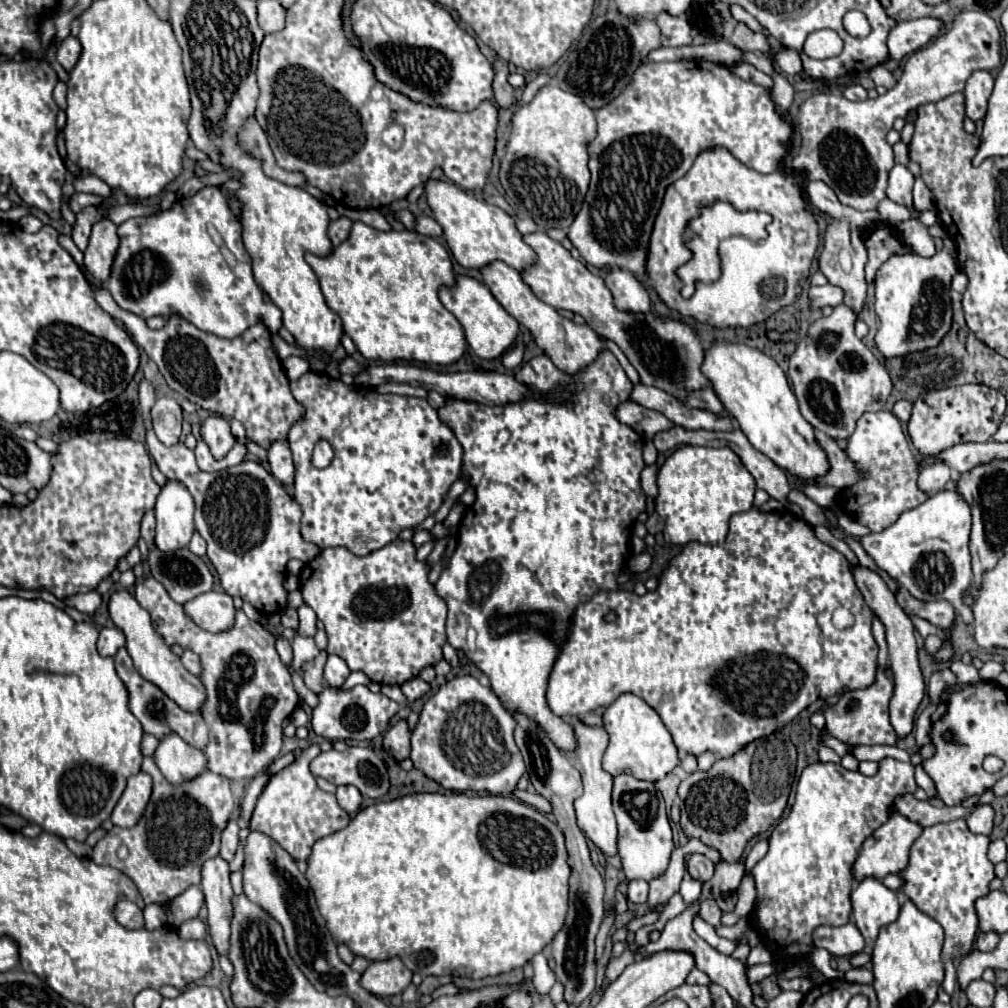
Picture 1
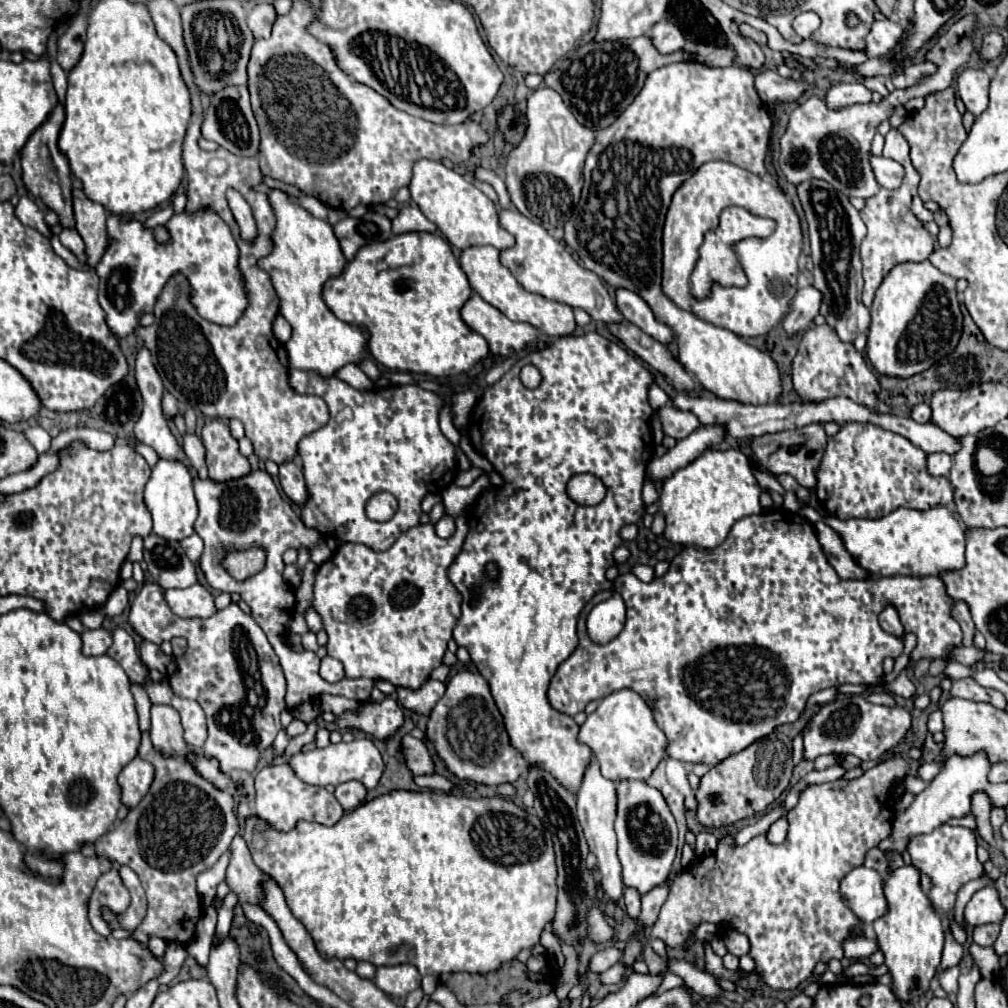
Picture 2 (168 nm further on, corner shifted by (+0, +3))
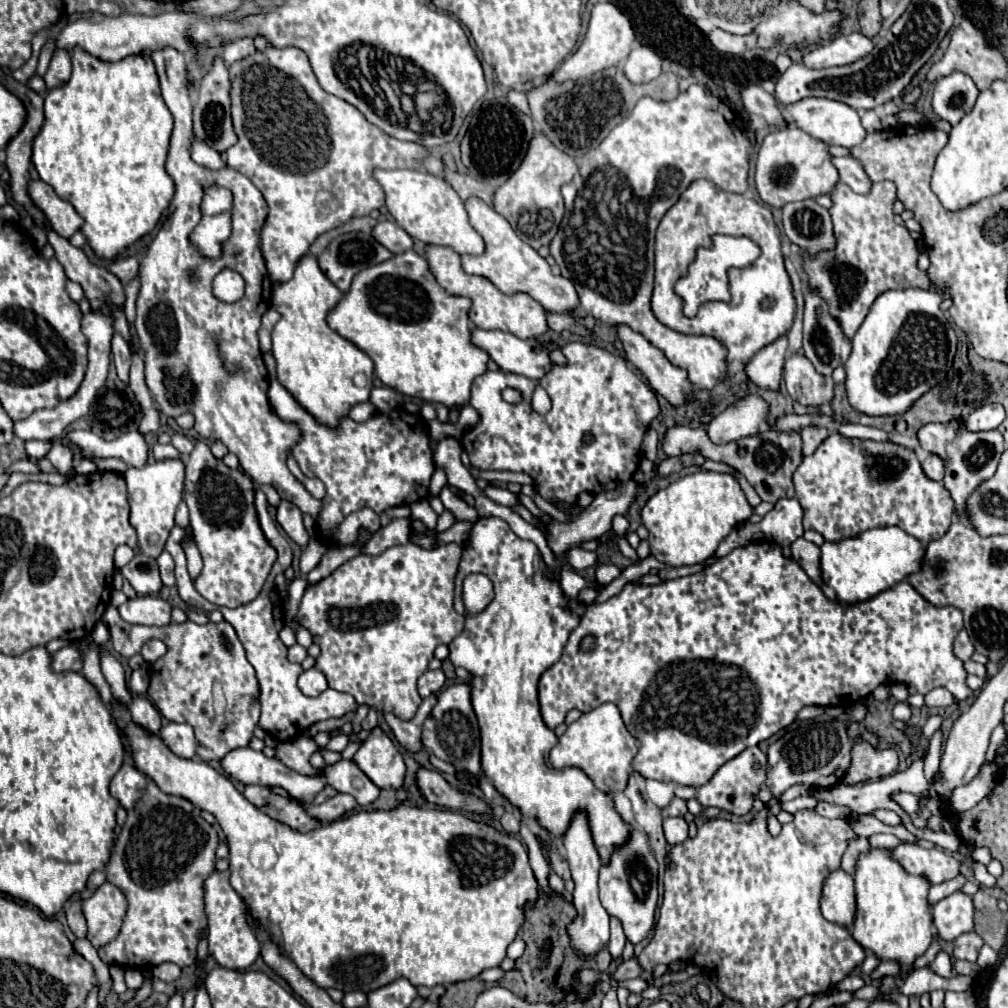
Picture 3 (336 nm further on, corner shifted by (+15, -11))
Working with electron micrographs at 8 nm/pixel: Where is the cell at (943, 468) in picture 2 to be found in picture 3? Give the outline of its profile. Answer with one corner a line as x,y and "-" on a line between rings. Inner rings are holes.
928,454
928,456
924,458
924,462
922,462
922,468
924,468
926,476
932,478
932,480
942,480
944,478
944,462
942,462
940,456
936,456
936,454

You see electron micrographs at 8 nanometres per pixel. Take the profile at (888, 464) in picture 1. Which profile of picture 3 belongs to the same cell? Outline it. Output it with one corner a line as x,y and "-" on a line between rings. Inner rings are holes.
835,430
830,432
830,436
818,446
812,456
806,456
802,460
802,464
794,472
794,488
804,508
804,528
820,532
826,542
840,542
848,536
860,536
860,532
866,532
868,528
898,526
922,544
928,544
948,532
956,512
952,496
944,488
944,484
928,480
928,476
924,476
914,450
894,442
846,438

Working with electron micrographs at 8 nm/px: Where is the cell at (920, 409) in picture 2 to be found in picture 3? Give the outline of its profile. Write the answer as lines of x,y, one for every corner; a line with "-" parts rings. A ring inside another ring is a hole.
950,420
944,424
926,424
918,432
918,440
924,450
938,454
944,460
946,474
944,474
944,486
952,494
952,500
956,502
956,510
966,510
966,498
978,488
980,482
990,478
996,470
996,464
1000,460
1000,454
1004,452
1004,440
998,430
990,432
972,432
964,428
962,420

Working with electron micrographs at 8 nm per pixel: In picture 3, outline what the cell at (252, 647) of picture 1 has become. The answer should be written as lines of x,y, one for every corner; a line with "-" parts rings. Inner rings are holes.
112,614
108,620
108,630
114,650
124,658
138,654
144,642
152,638
166,644
166,654
152,664
148,696
166,720
186,722
194,728
196,740
202,746
196,752
204,762
220,760
226,752
248,746
260,718
260,688
254,668
246,660
242,642
228,622
196,624
186,620
182,624
168,624
164,630
160,630
150,626
132,626
126,624
118,614

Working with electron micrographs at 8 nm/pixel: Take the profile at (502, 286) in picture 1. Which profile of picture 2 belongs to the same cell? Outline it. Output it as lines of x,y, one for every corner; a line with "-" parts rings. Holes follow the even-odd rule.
473,246
461,252
459,264
463,268
463,272
469,278
471,288
489,304
493,304
495,308
499,308
509,320
517,320
517,322
527,322
531,326
535,326
537,330
541,330
543,334
551,336
551,338
561,338
561,336
569,336
571,332
577,330
575,318
573,318
573,310
567,304
557,304
551,302
539,294
531,294
527,292
511,274
511,270
507,270
501,260
499,260
499,250
493,246

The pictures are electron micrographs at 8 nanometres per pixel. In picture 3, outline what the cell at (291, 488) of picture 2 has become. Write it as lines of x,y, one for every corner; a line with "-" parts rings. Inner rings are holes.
282,500
280,506
278,506
278,514
276,514
280,526
284,528
284,532
298,544
298,546
306,546
310,536
304,528
304,522
302,522
302,512
292,504
292,502
286,502

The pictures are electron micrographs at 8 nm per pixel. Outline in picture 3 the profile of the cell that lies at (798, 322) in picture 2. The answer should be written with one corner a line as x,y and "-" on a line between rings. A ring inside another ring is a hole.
782,336
776,342
764,346
752,358
752,362
746,366
748,380
754,382
758,388
778,390
780,388
780,380
782,380
782,364
784,364
786,346
788,346
786,336

